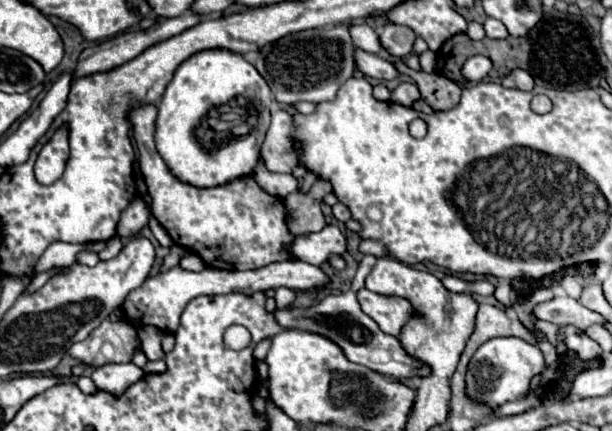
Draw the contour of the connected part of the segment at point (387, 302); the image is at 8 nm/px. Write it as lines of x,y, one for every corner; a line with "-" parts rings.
366,288
358,292
358,302
362,310
382,328
382,332
390,336
398,336
398,332
402,332
402,324
418,314
410,300
402,300
398,296
382,296

